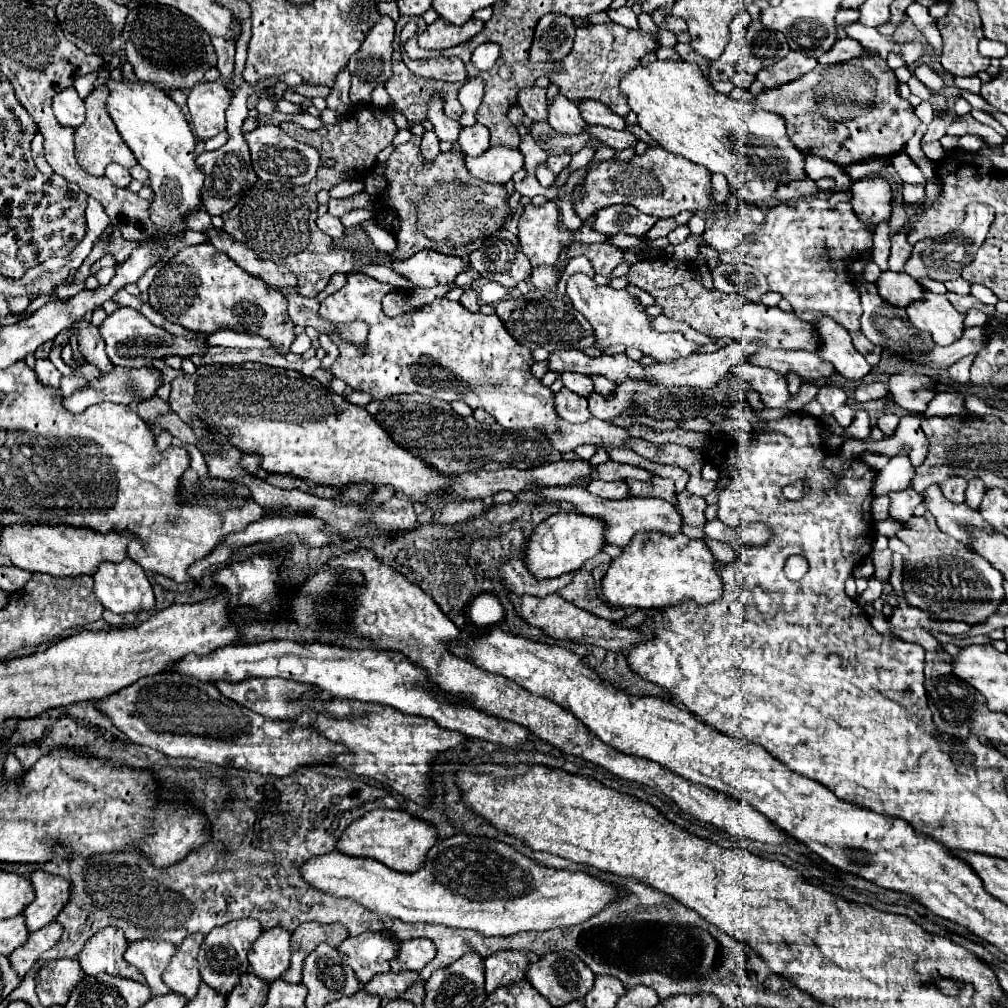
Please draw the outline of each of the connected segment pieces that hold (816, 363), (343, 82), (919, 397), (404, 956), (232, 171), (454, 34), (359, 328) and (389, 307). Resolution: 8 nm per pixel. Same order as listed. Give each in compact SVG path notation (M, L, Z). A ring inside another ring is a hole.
M762 348L758 354L750 358L752 364L766 366L778 370L782 376L786 376L788 370L794 370L804 380L820 380L834 374L834 366L830 362L824 362L818 358L816 352L810 350L774 350L774 348Z
M344 68L344 70L338 74L336 84L332 86L330 96L326 98L328 108L334 110L334 112L338 112L338 114L346 114L346 112L348 112L348 106L350 106L348 90L350 90L350 70Z
M896 372L888 374L888 386L898 406L908 412L924 412L928 402L934 398L932 378L918 372Z
M426 938L406 940L406 942L400 942L398 954L390 962L390 970L392 972L402 972L402 970L418 972L432 958L434 958L434 944L430 940L426 940Z
M242 82L238 86L238 90L234 92L230 106L226 110L226 130L230 134L230 140L218 148L218 150L212 150L212 152L202 152L196 162L198 166L204 170L206 174L206 180L204 180L204 188L202 188L202 200L204 200L204 208L210 216L220 216L224 214L226 210L232 210L242 194L254 186L254 182L258 180L254 168L252 168L252 160L250 160L250 150L248 150L248 144L240 132L240 126L242 126L246 116L248 116L248 106L246 106L246 98L256 92L256 90L262 90L264 86L250 86L246 82Z
M436 20L418 36L418 46L426 50L452 48L472 40L482 30L482 26L484 26L482 20L468 20L462 26L450 26L448 22Z
M352 322L350 326L340 326L342 330L342 336L354 344L362 344L366 340L366 334L368 334L368 326L364 322Z
M454 282L434 286L434 288L414 288L412 292L410 290L398 290L398 292L392 292L384 298L386 302L382 302L382 308L384 308L384 314L388 318L396 318L396 316L402 316L406 312L414 312L420 306L434 302L436 298L446 296L452 288L454 288Z

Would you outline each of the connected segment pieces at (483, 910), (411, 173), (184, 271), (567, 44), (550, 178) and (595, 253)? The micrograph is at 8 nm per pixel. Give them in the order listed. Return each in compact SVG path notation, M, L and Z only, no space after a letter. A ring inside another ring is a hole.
M456 834L446 840L438 840L430 848L426 862L410 874L394 872L372 858L352 858L342 852L314 856L302 862L298 866L298 872L312 888L338 898L350 898L370 912L392 916L404 922L430 922L444 924L450 928L470 928L478 930L484 936L512 936L526 930L544 932L550 928L580 924L584 922L584 918L592 918L594 914L598 914L606 904L614 900L616 894L614 884L600 882L598 878L584 872L568 872L538 866L536 862L518 854L512 846L504 842L472 834Z
M412 136L410 142L396 146L386 162L384 176L388 178L388 188L378 202L394 210L400 220L396 232L398 248L392 252L392 258L408 258L420 250L468 258L486 236L502 228L502 220L508 214L506 190L500 184L490 184L488 188L486 182L470 178L462 166L462 154L456 150L440 154L434 162L424 164L420 140L420 136Z
M198 244L198 246L188 246L180 250L176 256L172 256L154 276L150 288L150 306L160 312L168 322L180 324L184 328L190 328L194 332L218 332L218 330L234 330L240 334L254 334L262 336L272 342L274 350L278 354L288 354L288 348L294 340L294 324L288 318L288 300L282 292L272 290L262 278L254 278L246 270L242 270L234 260L230 260L228 254L218 252L212 244Z
M546 14L538 20L530 48L532 62L562 60L574 44L574 20L564 14Z
M540 165L535 175L540 184L546 188L550 187L557 179L556 175L545 165Z
M570 242L564 252L564 260L572 260L576 256L586 256L596 274L606 278L612 276L612 270L624 262L624 252L616 246L604 244L584 244L584 242Z

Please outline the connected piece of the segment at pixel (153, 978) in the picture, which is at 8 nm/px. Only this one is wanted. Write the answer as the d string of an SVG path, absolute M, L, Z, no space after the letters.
M138 940L128 946L124 952L124 960L136 966L144 976L146 984L150 986L152 996L168 994L170 988L162 982L162 972L166 970L170 958L174 956L176 946L170 942L156 942L156 940Z

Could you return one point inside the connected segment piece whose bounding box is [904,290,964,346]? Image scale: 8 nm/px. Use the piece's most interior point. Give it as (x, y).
(935, 314)

